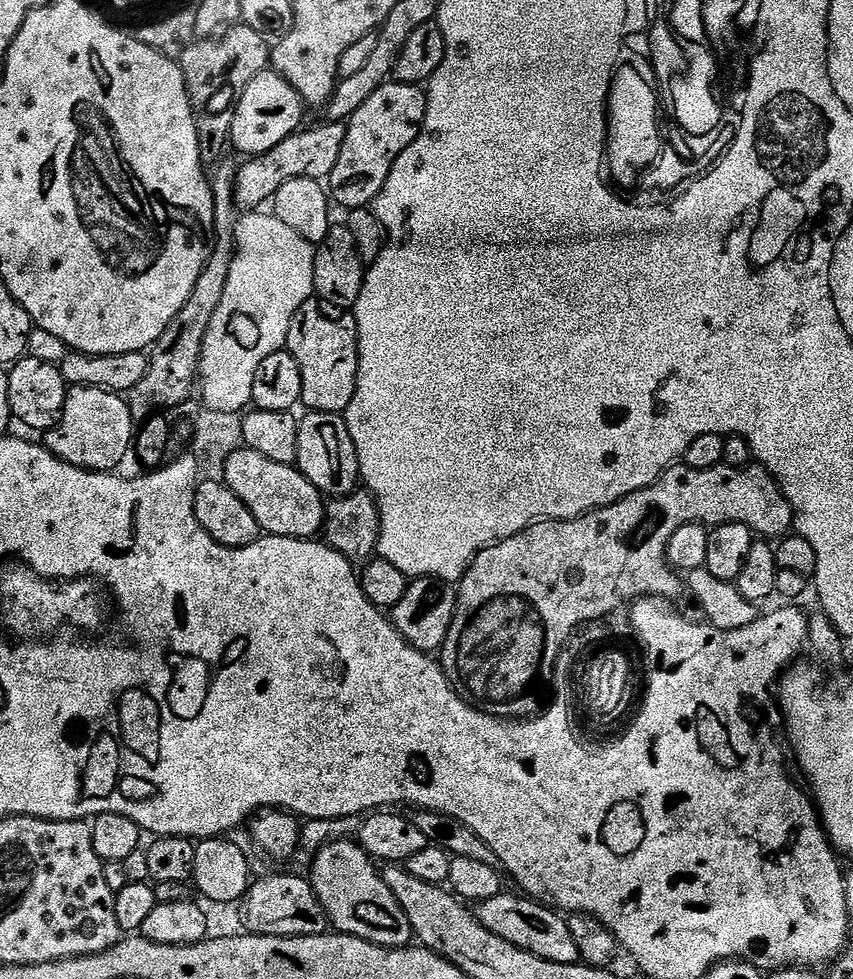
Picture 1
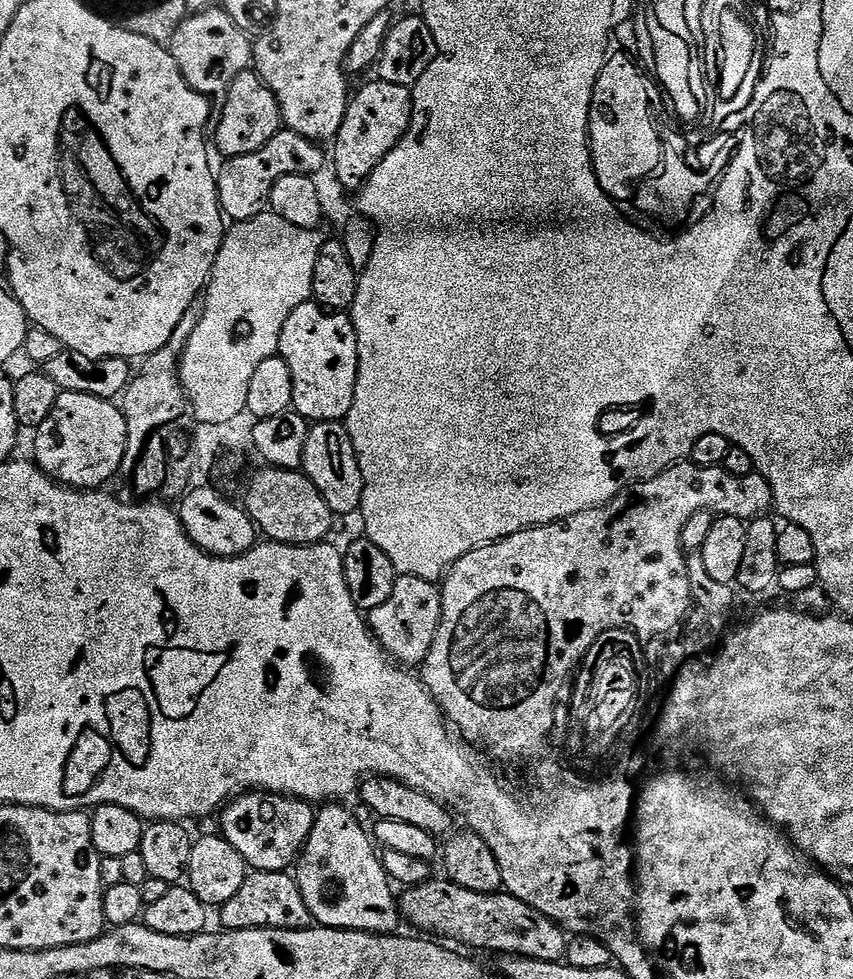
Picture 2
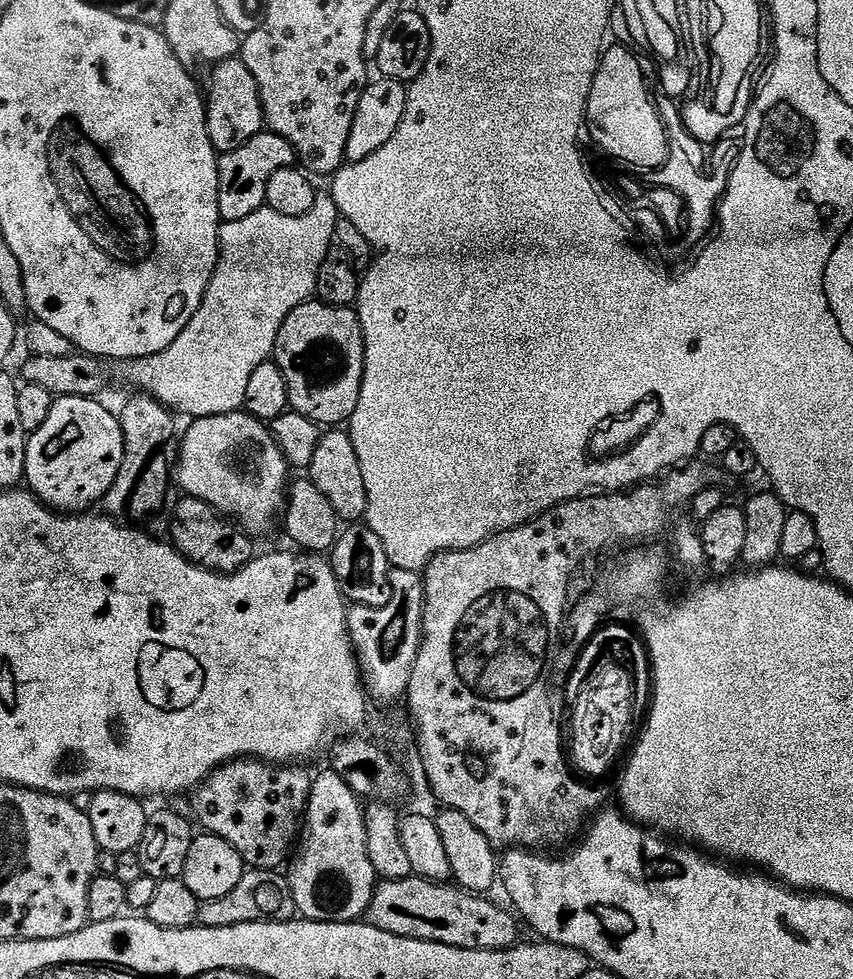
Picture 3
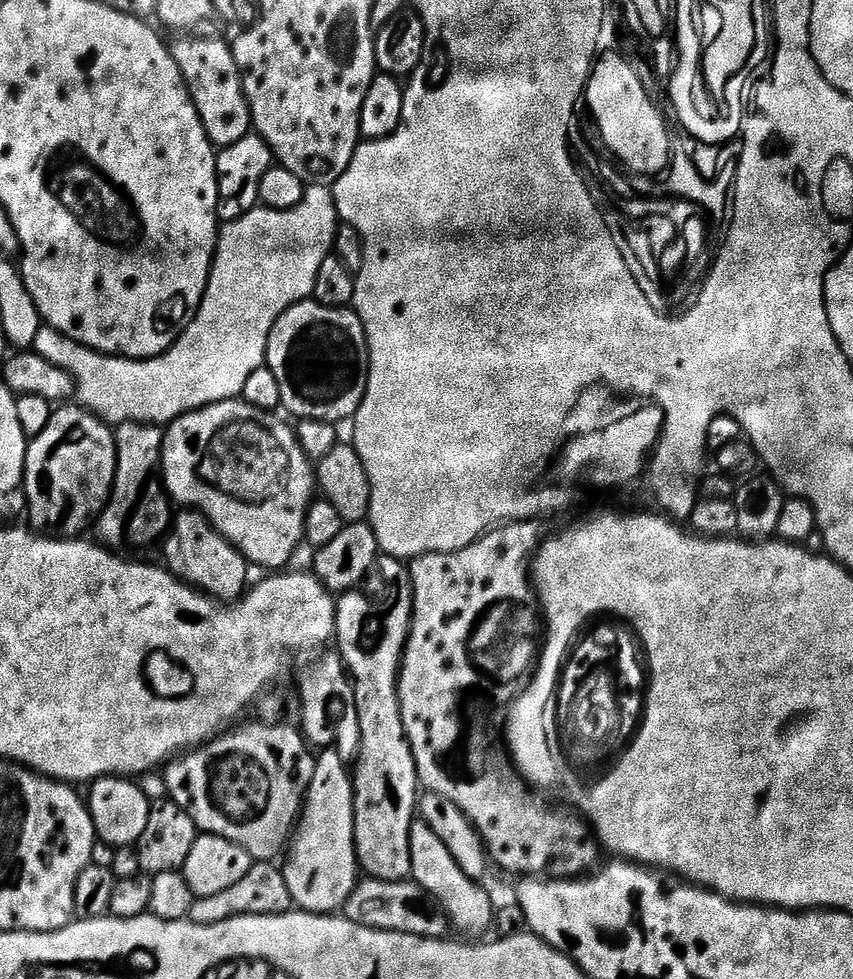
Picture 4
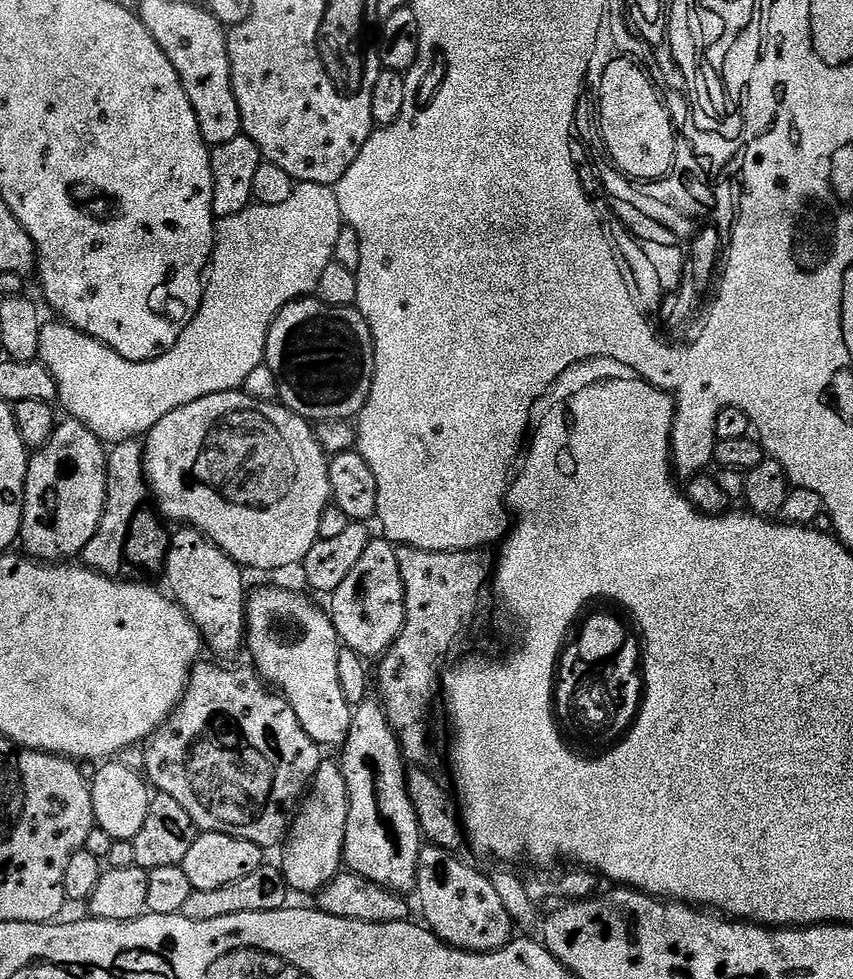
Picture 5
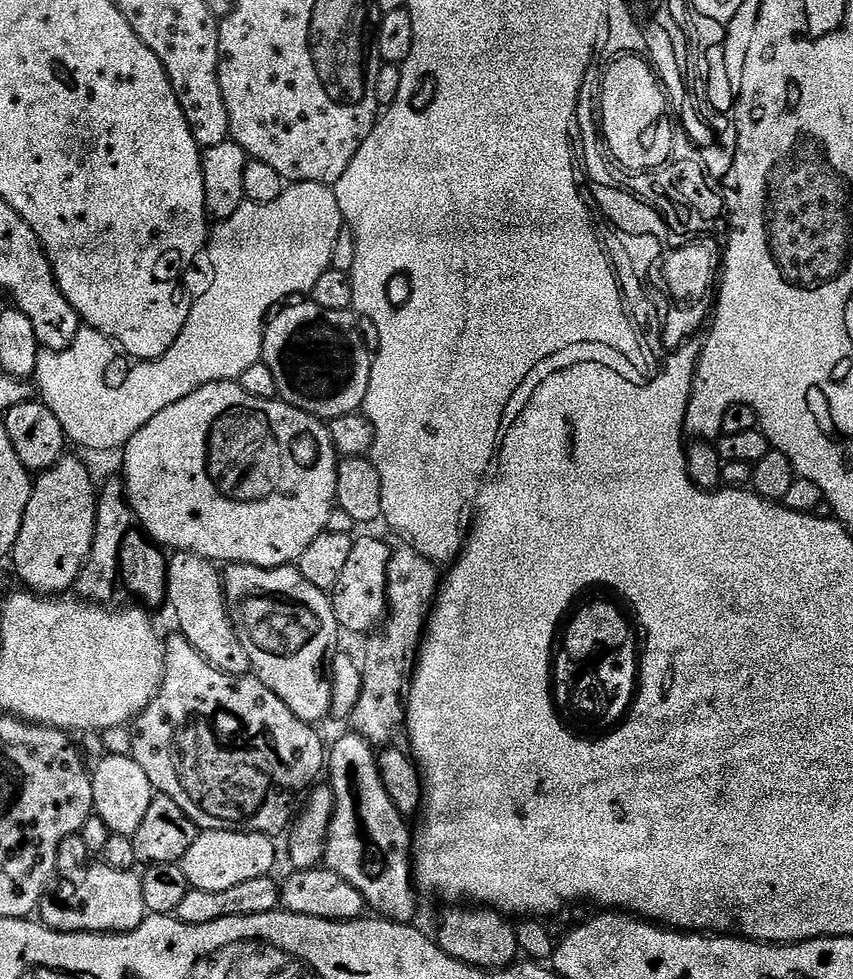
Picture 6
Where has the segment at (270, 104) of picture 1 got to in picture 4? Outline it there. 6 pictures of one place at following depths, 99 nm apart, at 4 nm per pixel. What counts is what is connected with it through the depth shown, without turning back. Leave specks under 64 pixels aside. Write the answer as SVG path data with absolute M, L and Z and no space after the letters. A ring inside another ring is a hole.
M184 34L176 41L171 41L172 57L174 62L178 62L178 70L182 70L182 78L190 90L210 142L217 149L234 146L238 138L246 138L253 131L240 67L234 62L234 54L227 39L215 40L212 36L196 35L200 34Z

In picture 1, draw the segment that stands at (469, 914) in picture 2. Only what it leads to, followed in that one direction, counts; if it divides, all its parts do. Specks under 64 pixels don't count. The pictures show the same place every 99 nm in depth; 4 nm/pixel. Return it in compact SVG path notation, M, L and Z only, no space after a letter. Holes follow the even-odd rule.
M501 894L479 901L474 911L482 922L482 926L486 926L490 934L498 934L498 938L506 938L506 942L538 958L546 958L547 962L581 963L578 942L574 942L574 934L570 934L567 919L547 903L537 902L524 894L515 895Z

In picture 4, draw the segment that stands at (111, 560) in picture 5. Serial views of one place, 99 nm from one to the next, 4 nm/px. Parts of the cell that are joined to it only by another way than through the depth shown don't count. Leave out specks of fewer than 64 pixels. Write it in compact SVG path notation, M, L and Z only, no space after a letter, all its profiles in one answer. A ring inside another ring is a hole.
M129 422L115 429L116 433L116 473L112 483L112 493L108 502L95 521L95 539L105 546L124 544L128 534L128 519L142 494L142 490L153 479L152 471L159 469L164 454L165 429L155 424Z

